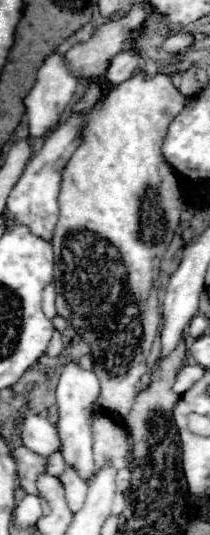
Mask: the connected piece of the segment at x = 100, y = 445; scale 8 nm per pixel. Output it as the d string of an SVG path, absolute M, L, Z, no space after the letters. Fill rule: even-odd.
M94 414L92 418L92 440L94 440L94 474L98 474L106 464L116 470L116 492L126 492L130 488L128 454L130 444L126 430L108 414Z

